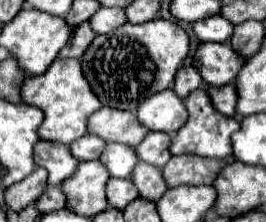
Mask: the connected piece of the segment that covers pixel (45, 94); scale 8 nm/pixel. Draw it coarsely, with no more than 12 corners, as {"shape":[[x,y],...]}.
{"shape":[[81,62],[27,76],[23,102],[45,112],[41,140],[71,144],[101,108]]}

